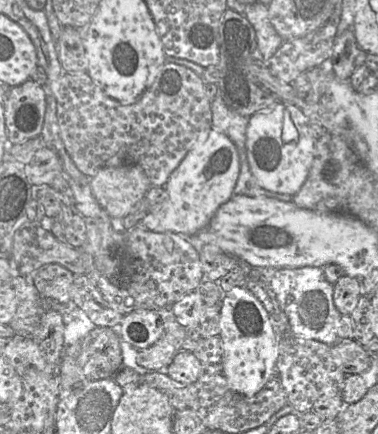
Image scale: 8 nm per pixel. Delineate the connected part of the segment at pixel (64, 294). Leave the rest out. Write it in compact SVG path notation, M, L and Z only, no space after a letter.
M48 264L32 275L32 283L43 300L60 304L71 301L70 287L74 274L58 264Z

